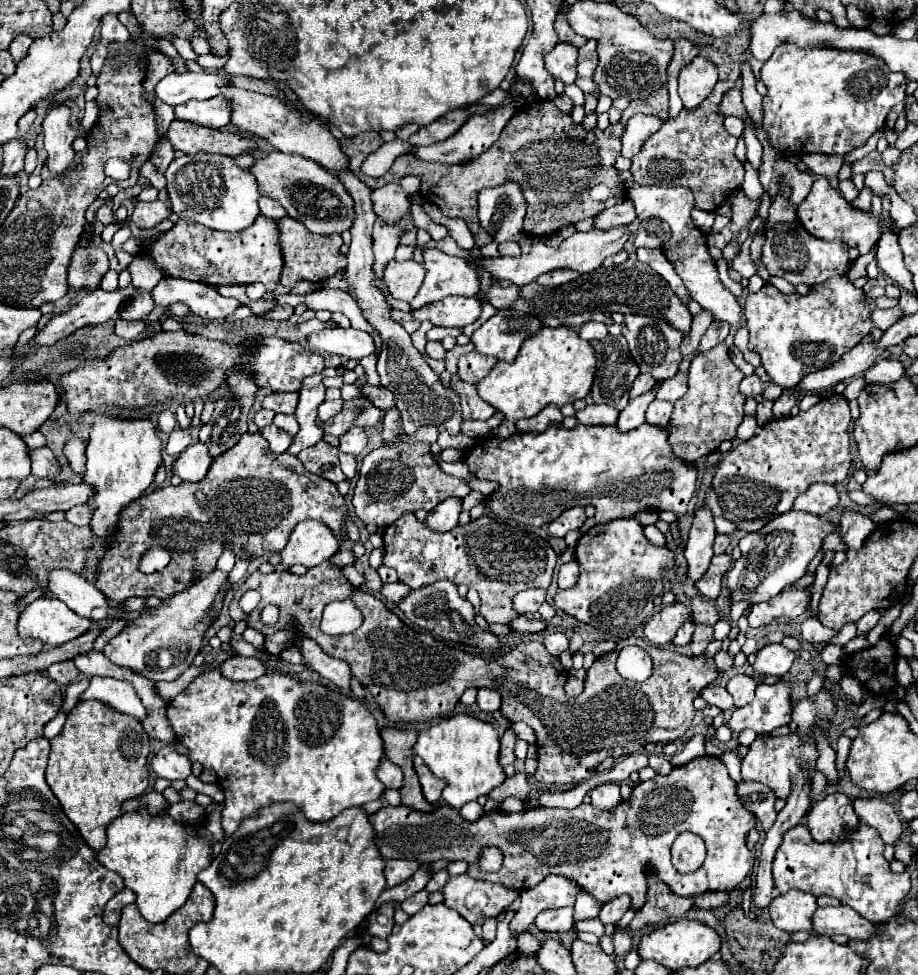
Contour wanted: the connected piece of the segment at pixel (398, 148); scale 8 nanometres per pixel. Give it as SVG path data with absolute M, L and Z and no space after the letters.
M399 139L386 142L365 159L362 163L361 171L370 177L381 177L390 169L398 156L410 151L411 147Z

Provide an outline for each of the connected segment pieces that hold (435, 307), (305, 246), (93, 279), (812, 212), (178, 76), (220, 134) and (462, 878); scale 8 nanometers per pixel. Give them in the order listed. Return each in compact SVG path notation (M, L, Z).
M446 297L440 303L430 303L422 309L412 311L412 317L418 321L432 321L440 327L466 327L478 321L482 313L482 303L474 297Z
M288 215L278 219L278 231L280 231L278 245L280 245L280 251L282 251L282 259L284 259L282 277L280 277L282 285L292 287L300 279L320 283L320 281L326 281L328 277L332 277L336 271L346 267L346 255L340 251L340 247L342 247L340 235L310 233L302 223L298 223L296 219L292 219Z
M86 223L86 235L76 245L68 267L68 287L72 289L96 289L104 273L110 269L108 255L104 253L104 249L94 247L92 239L88 239L88 231L92 231L90 223Z
M818 177L810 189L810 193L806 195L806 199L796 207L796 215L798 221L802 223L802 227L806 227L806 231L818 239L824 241L834 241L840 239L844 241L848 247L856 247L860 251L860 255L868 253L880 239L880 233L884 227L892 229L892 221L880 223L876 215L872 213L862 213L856 211L830 183L826 177Z
M170 73L156 85L156 97L172 107L190 99L210 99L218 95L218 87L228 85L228 79L210 73Z
M172 121L166 137L174 149L192 153L192 155L200 151L238 155L248 149L256 149L256 145L242 133L208 129L208 127L198 127L194 123L182 123L182 121Z
M452 875L442 887L442 895L448 909L458 911L472 925L482 925L484 919L496 917L502 909L506 909L520 891L498 883L476 881L468 875Z

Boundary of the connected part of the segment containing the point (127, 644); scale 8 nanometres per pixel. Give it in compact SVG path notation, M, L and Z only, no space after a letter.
M212 571L210 575L200 577L200 581L196 581L190 589L174 595L156 609L142 613L136 621L132 621L106 643L104 655L112 663L130 667L152 681L174 681L192 665L192 659L198 655L202 635L210 629L212 623L208 619L208 609L218 591L224 589L226 577L228 575L222 571Z

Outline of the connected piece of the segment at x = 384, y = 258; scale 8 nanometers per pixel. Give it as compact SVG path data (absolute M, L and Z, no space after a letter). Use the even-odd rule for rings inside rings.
M376 219L374 223L374 233L372 233L372 251L374 251L374 265L372 265L372 271L374 271L374 277L376 277L376 287L380 293L384 293L386 301L390 303L390 307L394 309L400 309L400 311L412 311L412 307L406 303L406 301L398 301L392 297L386 281L384 281L384 269L386 269L386 263L390 259L394 259L394 251L398 247L398 241L400 241L400 235L398 231L394 231L394 227L386 227L382 223L382 219Z

